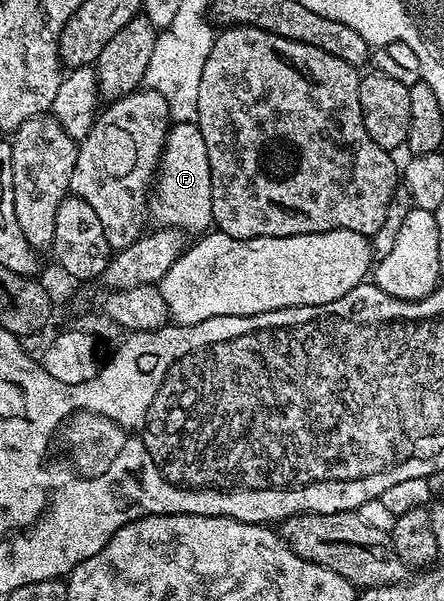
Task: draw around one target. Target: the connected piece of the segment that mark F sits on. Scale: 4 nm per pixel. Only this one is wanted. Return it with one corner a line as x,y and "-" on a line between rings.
174,123
165,139
164,152
155,174
155,181
147,199
147,214
161,228
186,230
201,236
213,226
211,212
211,164
207,146
196,123

